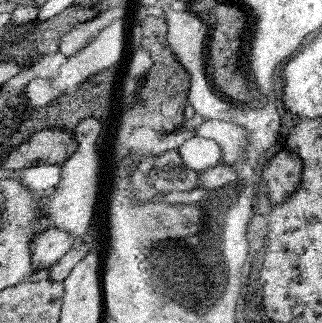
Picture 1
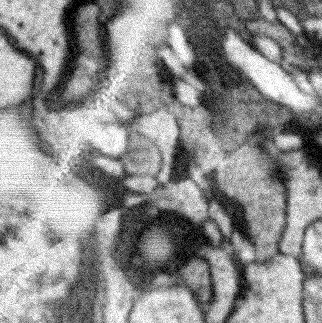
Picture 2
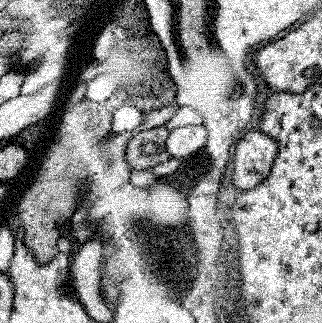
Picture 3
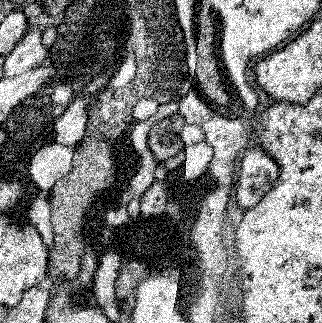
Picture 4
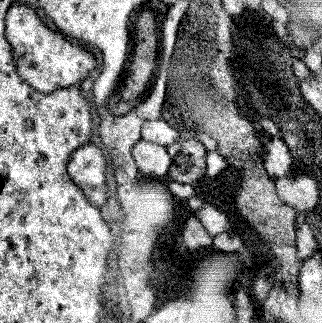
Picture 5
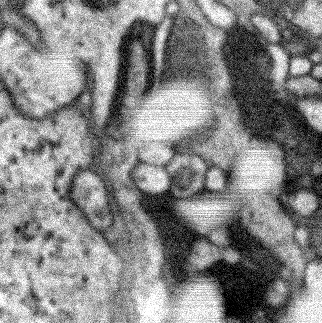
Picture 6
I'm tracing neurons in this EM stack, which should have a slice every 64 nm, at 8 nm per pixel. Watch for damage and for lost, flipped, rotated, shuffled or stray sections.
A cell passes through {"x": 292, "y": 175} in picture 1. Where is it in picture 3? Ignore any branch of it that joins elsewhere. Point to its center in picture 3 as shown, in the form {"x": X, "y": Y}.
{"x": 253, "y": 155}

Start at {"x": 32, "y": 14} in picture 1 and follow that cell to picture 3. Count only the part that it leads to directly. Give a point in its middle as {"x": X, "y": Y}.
{"x": 10, "y": 42}

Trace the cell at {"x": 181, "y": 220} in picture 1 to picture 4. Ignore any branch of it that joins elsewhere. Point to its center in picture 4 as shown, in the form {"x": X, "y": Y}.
{"x": 152, "y": 204}

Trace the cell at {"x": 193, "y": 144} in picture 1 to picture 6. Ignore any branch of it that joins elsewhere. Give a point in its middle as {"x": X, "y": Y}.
{"x": 154, "y": 181}

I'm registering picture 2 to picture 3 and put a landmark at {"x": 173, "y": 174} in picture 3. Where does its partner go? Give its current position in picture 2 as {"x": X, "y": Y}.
{"x": 120, "y": 178}

